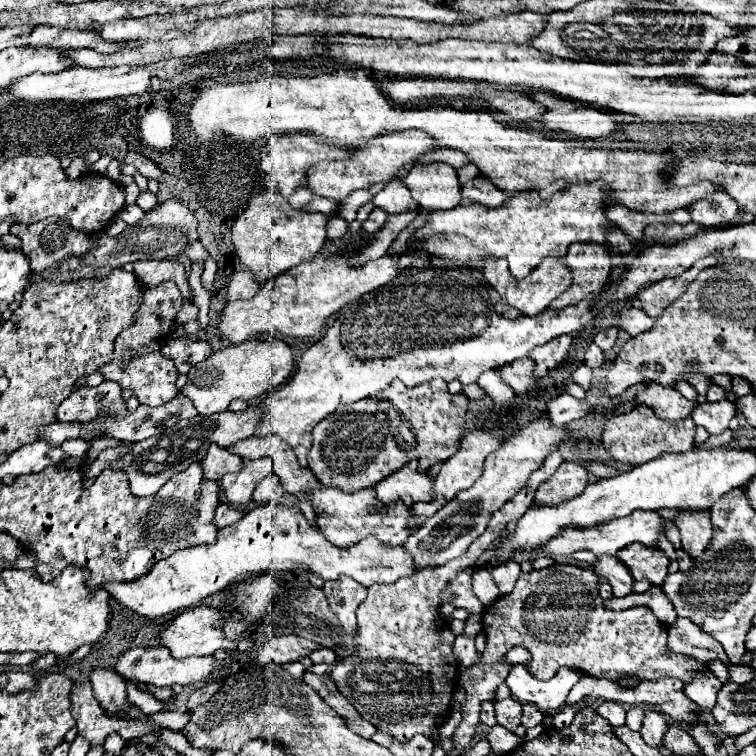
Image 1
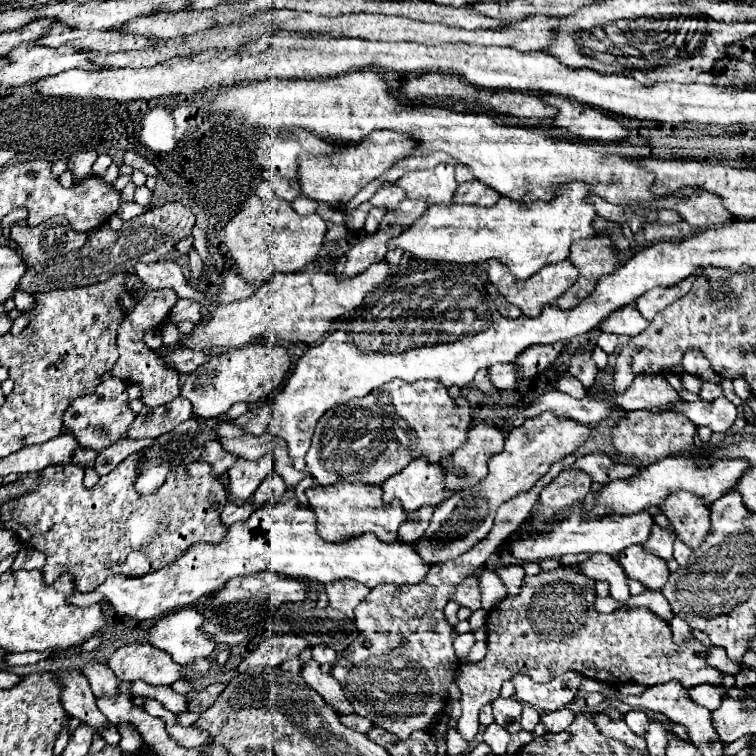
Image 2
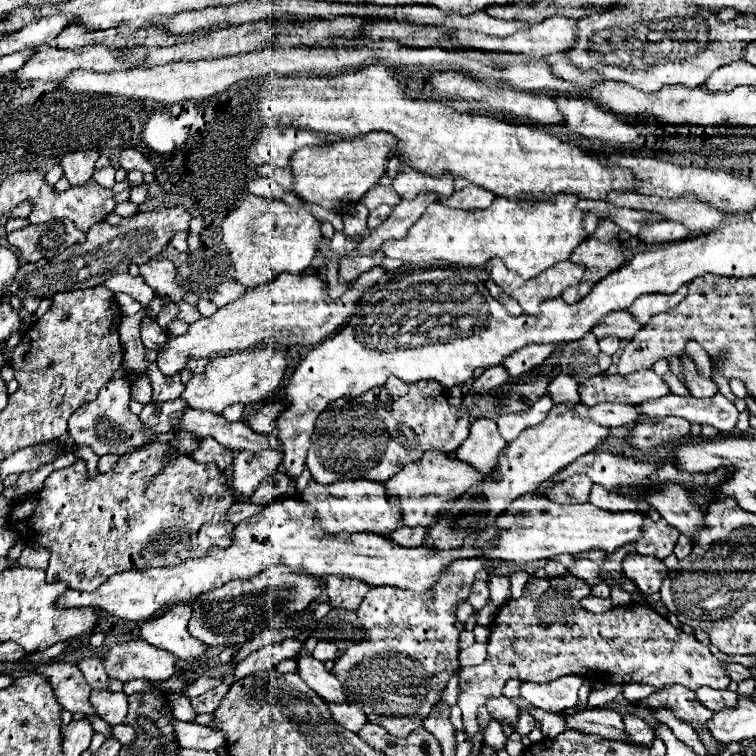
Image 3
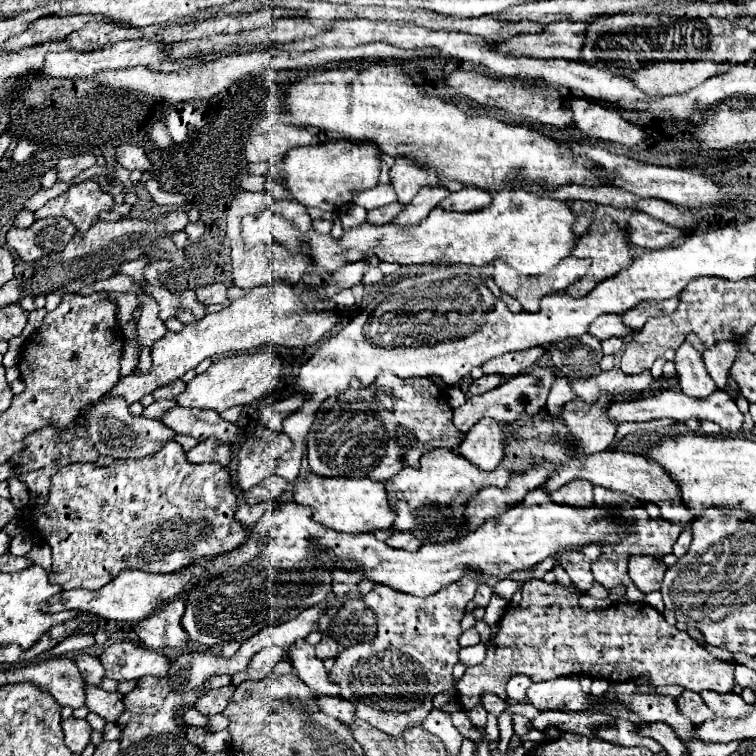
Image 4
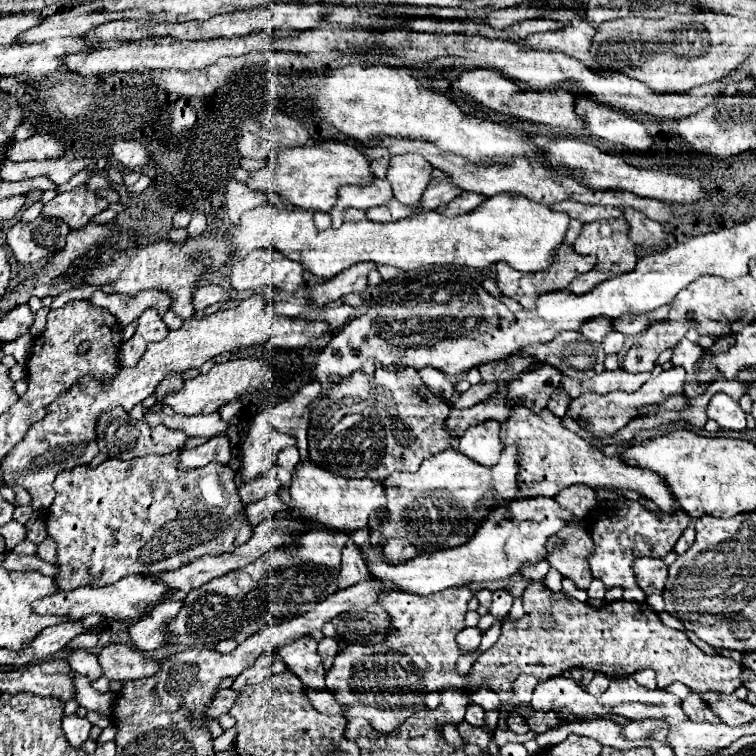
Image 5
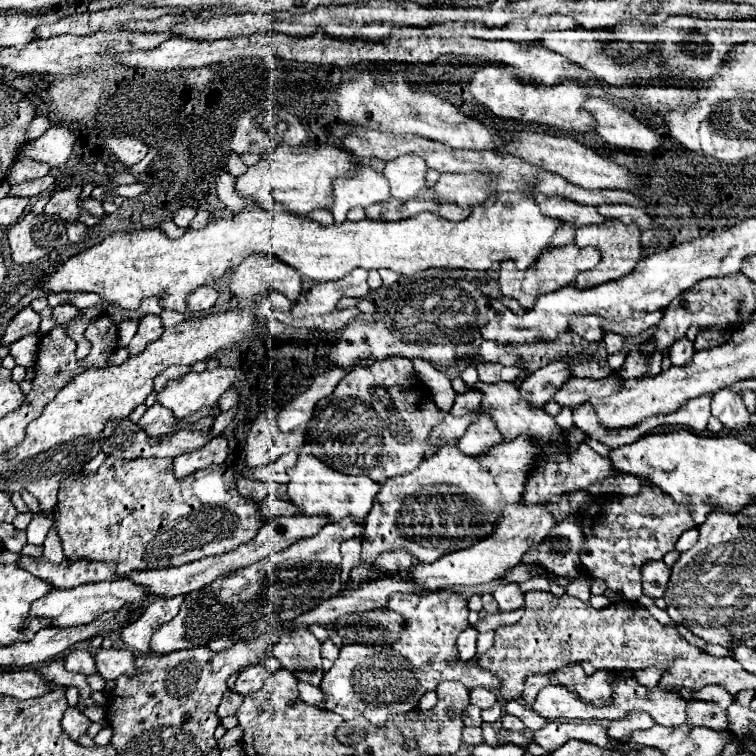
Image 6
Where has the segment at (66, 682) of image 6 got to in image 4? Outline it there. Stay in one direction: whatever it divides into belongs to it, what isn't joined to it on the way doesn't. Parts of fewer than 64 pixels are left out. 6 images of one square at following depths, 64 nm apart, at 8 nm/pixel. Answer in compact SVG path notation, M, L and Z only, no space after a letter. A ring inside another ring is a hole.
M90 684L84 686L86 690L86 708L108 722L116 722L122 712L122 694L120 692L106 692L100 688L92 688Z

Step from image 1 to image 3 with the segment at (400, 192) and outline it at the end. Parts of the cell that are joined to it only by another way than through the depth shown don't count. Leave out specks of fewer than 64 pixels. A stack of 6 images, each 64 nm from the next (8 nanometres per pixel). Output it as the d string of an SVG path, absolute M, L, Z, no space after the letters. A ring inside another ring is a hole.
M376 184L374 188L370 188L362 200L360 200L364 206L368 206L368 210L374 210L376 206L380 204L388 204L388 206L396 206L400 202L400 196L394 192L392 186L382 186L382 184Z

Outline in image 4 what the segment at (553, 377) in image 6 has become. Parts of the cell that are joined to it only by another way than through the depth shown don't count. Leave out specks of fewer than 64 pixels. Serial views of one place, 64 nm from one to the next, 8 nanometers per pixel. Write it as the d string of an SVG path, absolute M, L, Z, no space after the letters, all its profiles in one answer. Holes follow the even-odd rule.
M534 366L530 372L514 376L508 382L500 384L496 390L490 390L486 394L468 398L466 404L462 404L460 408L454 408L454 418L452 420L454 420L456 428L460 428L462 432L468 432L468 428L472 428L472 424L476 424L482 416L490 416L490 418L494 418L498 422L512 422L522 412L526 412L526 414L538 414L546 406L548 392L550 392L550 386L556 380L556 376L560 376L558 370Z

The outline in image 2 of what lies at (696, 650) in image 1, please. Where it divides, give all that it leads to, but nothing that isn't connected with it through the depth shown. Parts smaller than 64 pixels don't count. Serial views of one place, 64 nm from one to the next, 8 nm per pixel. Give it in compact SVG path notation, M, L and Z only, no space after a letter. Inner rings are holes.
M674 616L669 624L672 628L672 632L674 632L674 642L680 644L680 642L684 642L686 638L688 638L688 640L692 638L692 634L690 634L690 626L688 626L682 618ZM710 648L710 652L708 652L708 660L710 660L710 664L714 666L714 668L718 668L720 672L724 672L724 674L730 674L730 676L736 676L740 670L742 670L742 666L738 666L736 662L732 662L732 660L728 660L728 656L726 656L726 652L722 650L722 648Z

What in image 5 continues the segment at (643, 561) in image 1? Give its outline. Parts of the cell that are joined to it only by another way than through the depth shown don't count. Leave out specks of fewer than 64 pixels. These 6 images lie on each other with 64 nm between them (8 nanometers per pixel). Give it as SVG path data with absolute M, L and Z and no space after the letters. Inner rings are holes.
M638 558L634 562L634 572L640 588L650 596L654 592L664 590L664 582L668 578L668 566L660 558Z

